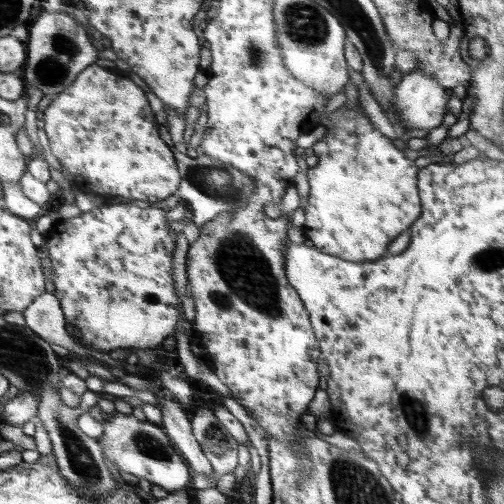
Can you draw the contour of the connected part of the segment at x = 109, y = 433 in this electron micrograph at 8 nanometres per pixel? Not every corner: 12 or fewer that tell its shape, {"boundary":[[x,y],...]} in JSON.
{"boundary":[[107,419],[99,441],[133,482],[168,492],[194,472],[165,428]]}

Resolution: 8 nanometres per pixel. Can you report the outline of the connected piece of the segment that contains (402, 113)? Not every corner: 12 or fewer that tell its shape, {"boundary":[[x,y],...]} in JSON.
{"boundary":[[414,69],[396,85],[393,108],[409,128],[444,120],[444,87]]}

